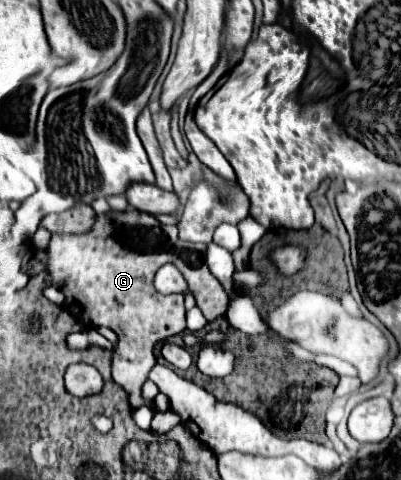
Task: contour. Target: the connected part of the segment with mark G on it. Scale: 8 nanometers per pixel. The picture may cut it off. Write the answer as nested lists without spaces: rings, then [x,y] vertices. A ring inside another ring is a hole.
[[[77,202],[71,210],[61,214],[45,216],[41,226],[47,226],[49,232],[77,234],[53,234],[47,246],[45,262],[29,260],[23,268],[29,276],[47,272],[55,286],[65,294],[63,308],[67,308],[69,314],[75,316],[83,326],[107,326],[117,334],[119,342],[113,354],[113,380],[129,392],[131,404],[137,408],[151,404],[149,400],[141,398],[141,384],[147,380],[147,372],[155,364],[153,346],[159,340],[167,340],[169,336],[187,328],[184,295],[155,292],[153,272],[167,262],[175,262],[193,292],[197,292],[197,300],[207,322],[225,316],[229,296],[219,280],[209,272],[205,254],[207,246],[183,242],[177,236],[177,226],[163,226],[155,216],[141,210],[109,210],[107,214],[97,214],[95,222],[93,216],[93,208],[85,202]]]

